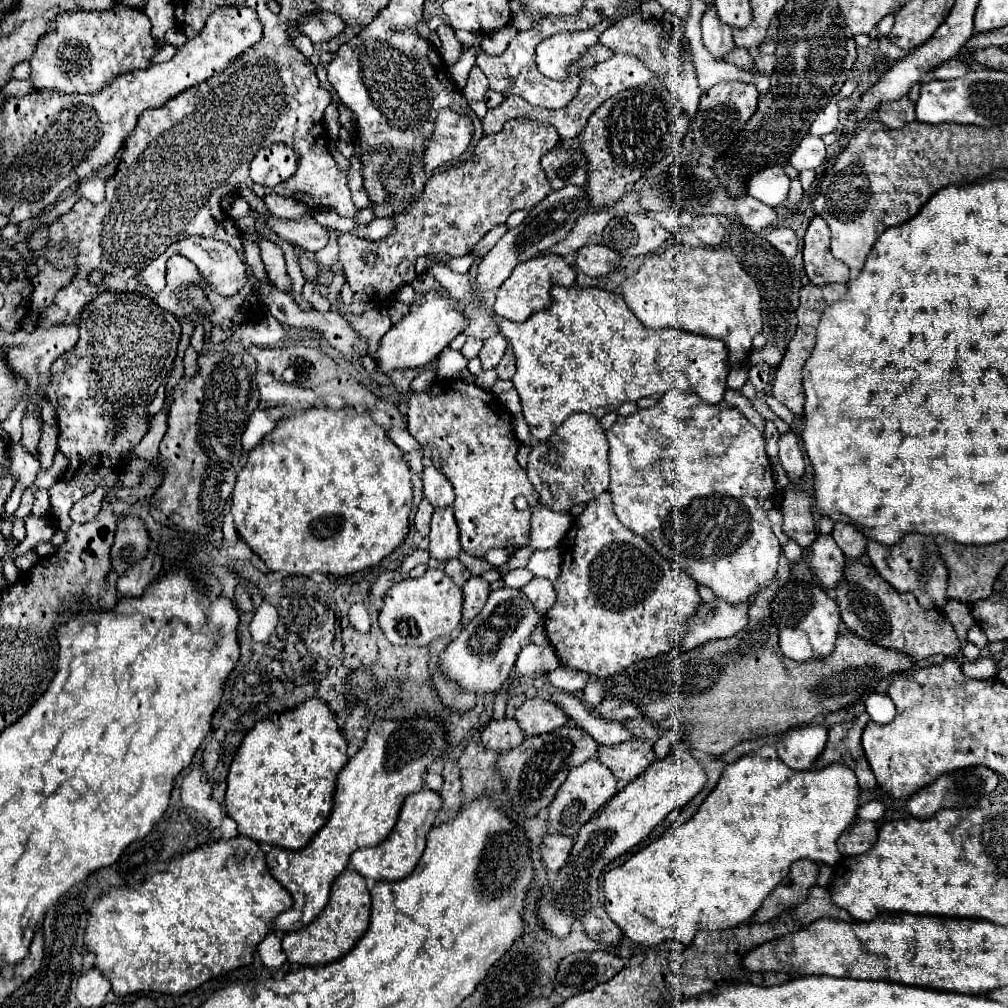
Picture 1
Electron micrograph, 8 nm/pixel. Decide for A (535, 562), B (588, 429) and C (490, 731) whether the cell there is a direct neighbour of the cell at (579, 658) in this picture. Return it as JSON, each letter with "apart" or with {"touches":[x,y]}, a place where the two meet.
{"A":{"touches":[561,563]},"B":{"touches":[597,496]},"C":"apart"}

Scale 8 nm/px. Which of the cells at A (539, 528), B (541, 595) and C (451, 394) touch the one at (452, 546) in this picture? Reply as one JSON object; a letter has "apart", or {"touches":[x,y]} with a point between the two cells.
{"A":"apart","B":"apart","C":{"touches":[457,527]}}

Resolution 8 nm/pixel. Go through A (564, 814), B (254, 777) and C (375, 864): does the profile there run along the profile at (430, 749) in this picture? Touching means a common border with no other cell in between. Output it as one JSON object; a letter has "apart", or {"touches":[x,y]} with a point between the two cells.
{"A":"apart","B":{"touches":[324,823]},"C":{"touches":[391,830]}}

